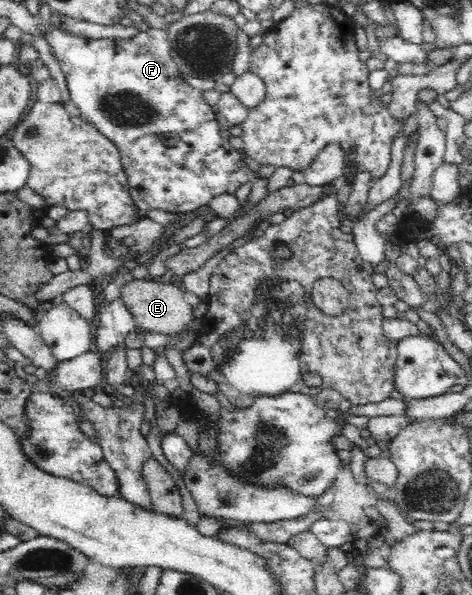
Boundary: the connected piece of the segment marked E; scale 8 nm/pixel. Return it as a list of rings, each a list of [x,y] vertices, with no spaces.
[[[147,277],[134,279],[126,283],[122,286],[119,295],[134,316],[134,321],[138,328],[173,336],[179,331],[185,330],[184,325],[194,319],[193,307],[187,303],[184,294],[185,292],[176,280],[164,283],[158,281],[158,279]]]

